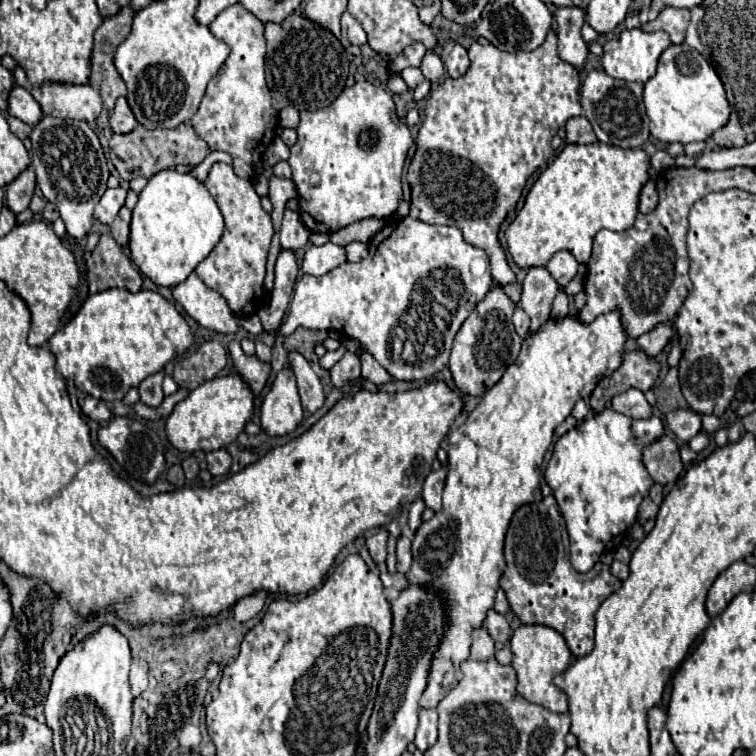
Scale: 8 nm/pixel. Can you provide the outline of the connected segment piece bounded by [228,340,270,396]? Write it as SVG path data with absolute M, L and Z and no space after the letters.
M236 340L230 344L228 350L230 350L230 356L234 360L236 370L246 378L246 382L252 388L252 392L258 396L262 392L268 376L270 376L270 364L258 360L256 356L246 356Z

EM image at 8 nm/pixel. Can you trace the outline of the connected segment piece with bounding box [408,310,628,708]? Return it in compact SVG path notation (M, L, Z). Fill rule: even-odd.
M612 310L612 312L606 312L606 314L600 314L596 316L596 320L592 320L590 324L584 324L578 316L564 316L560 320L556 318L548 318L538 332L534 334L528 334L522 342L522 350L516 358L514 364L510 364L504 372L504 376L482 396L480 404L456 426L452 428L450 436L448 436L448 442L450 442L450 448L448 448L448 478L446 478L446 486L444 486L444 494L442 494L442 512L434 514L432 520L428 522L422 522L422 526L416 530L416 536L412 540L412 556L414 556L414 562L412 562L412 568L408 572L408 582L410 584L426 584L430 588L436 588L438 592L442 592L444 600L446 600L446 610L448 610L448 630L446 630L446 636L440 644L440 648L436 650L436 656L432 660L432 672L430 672L430 682L428 682L428 688L424 690L424 696L420 700L420 708L436 708L438 702L452 690L452 686L456 686L458 682L458 676L456 676L456 668L460 666L462 660L468 658L470 654L470 632L472 628L480 626L486 618L486 612L494 606L494 596L496 596L496 590L498 590L498 580L506 568L506 562L504 562L504 532L510 524L510 518L514 516L516 508L522 506L522 504L530 504L530 502L536 502L536 500L542 500L542 492L540 492L540 476L538 476L538 464L542 464L544 460L544 454L548 450L548 446L552 444L552 434L554 434L554 428L566 420L566 416L570 416L574 404L580 400L580 398L586 398L590 396L590 392L596 388L596 384L604 378L604 376L610 376L620 364L622 364L622 354L624 354L624 344L628 340L628 334L622 326L622 318L620 318L620 310Z

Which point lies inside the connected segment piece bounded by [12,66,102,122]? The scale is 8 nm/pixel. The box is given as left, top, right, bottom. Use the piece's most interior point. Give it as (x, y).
(59, 100)

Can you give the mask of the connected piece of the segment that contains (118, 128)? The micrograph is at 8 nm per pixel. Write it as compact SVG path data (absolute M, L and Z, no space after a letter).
M124 96L116 100L116 106L110 116L110 126L114 132L132 132L138 126L138 122L134 122L134 114Z

